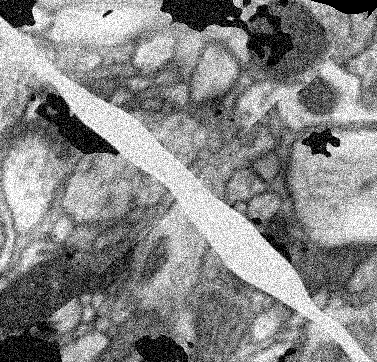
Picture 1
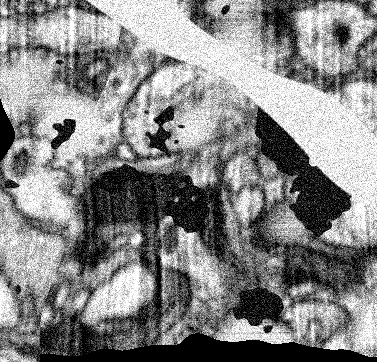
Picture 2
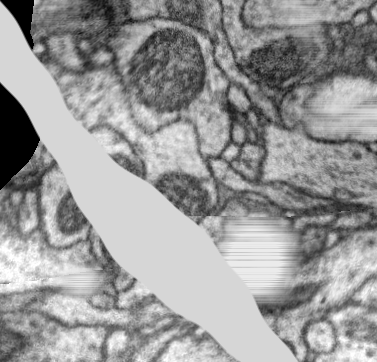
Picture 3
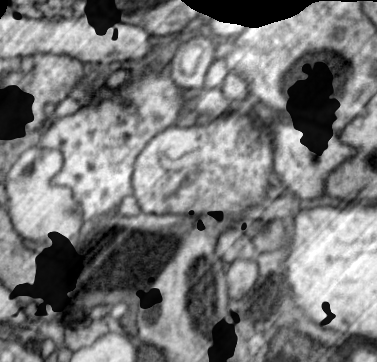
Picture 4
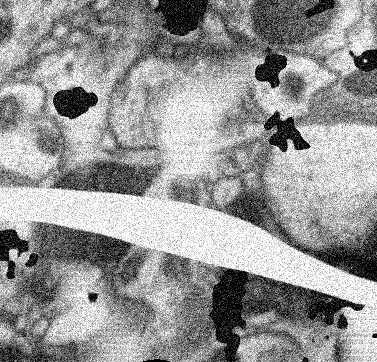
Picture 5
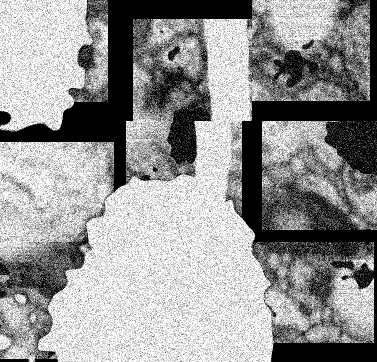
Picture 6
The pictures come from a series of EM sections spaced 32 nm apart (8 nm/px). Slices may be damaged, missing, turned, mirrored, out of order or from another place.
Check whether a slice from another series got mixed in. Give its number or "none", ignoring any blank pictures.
3

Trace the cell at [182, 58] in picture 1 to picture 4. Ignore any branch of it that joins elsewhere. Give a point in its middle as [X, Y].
[215, 79]

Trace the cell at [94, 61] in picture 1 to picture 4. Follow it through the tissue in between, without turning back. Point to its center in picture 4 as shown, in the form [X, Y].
[114, 81]

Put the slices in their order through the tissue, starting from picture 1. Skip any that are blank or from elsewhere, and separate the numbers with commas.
1, 6, 5, 2, 4

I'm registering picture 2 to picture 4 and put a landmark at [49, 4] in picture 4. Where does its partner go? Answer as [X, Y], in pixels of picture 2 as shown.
[20, 1]

